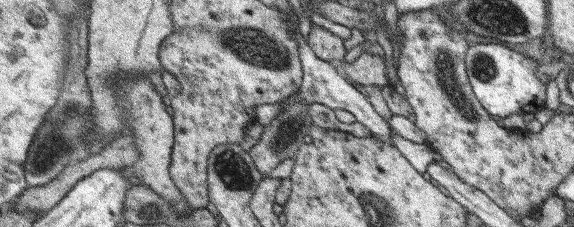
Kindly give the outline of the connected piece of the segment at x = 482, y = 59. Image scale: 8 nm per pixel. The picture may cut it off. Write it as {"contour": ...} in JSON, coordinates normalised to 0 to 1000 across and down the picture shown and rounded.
{"contour":[[[831,189],[815,198],[810,264],[821,396],[855,515],[876,524],[887,502],[929,498],[948,471],[949,370],[930,344],[936,286],[929,260],[873,189]]]}

